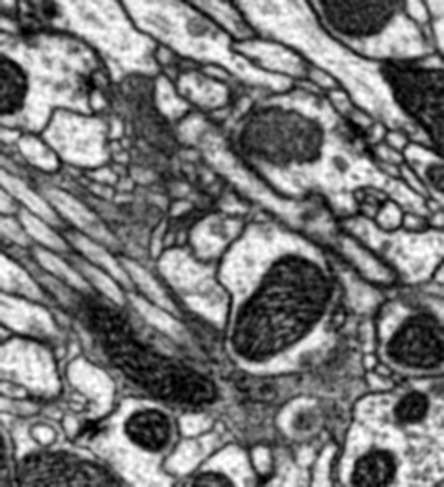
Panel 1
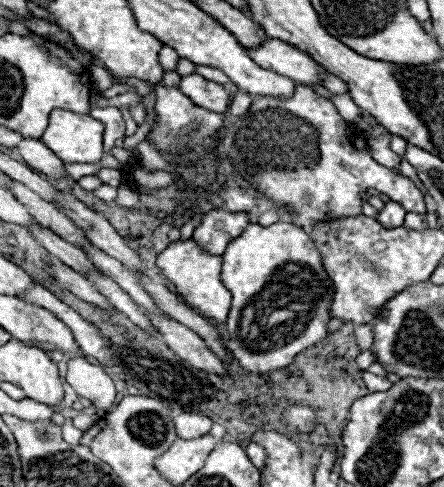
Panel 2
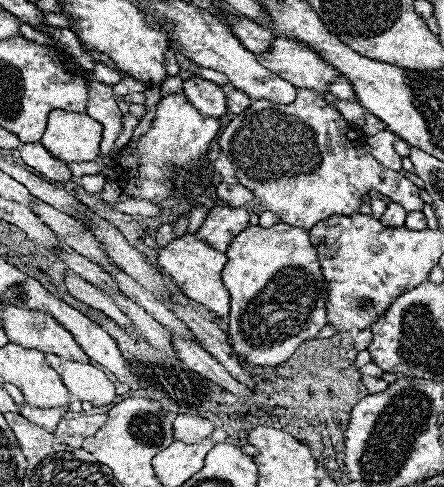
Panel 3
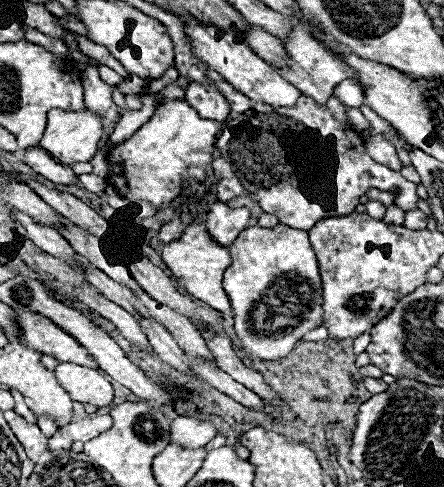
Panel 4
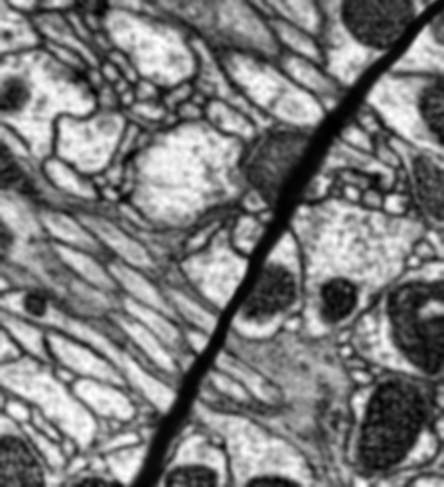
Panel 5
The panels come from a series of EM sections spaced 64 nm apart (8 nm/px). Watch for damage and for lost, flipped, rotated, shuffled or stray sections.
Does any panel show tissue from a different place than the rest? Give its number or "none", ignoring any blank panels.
none

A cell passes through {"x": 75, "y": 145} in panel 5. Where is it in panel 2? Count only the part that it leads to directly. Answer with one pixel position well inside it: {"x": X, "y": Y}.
{"x": 77, "y": 139}

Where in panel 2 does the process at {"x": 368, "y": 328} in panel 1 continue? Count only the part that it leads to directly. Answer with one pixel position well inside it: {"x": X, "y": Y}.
{"x": 365, "y": 337}

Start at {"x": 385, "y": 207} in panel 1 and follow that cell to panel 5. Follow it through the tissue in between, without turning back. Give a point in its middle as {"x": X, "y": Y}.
{"x": 371, "y": 198}

